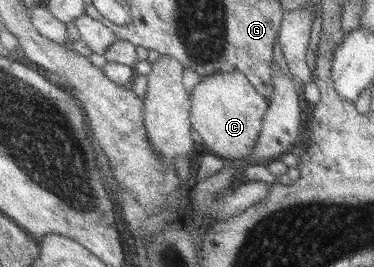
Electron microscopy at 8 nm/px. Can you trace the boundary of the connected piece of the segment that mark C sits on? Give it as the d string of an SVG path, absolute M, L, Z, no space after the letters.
M240 72L217 73L203 78L191 93L191 122L194 131L198 132L203 144L211 154L222 160L242 160L254 155L257 139L261 136L265 114L268 111L268 99L248 81L249 77Z

